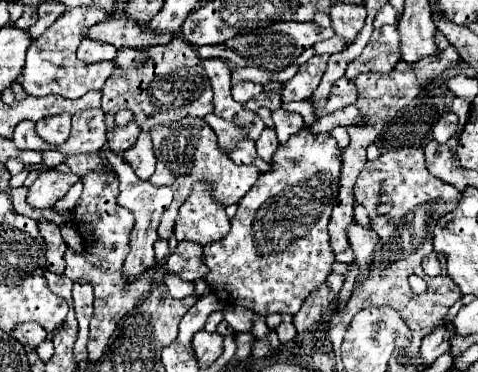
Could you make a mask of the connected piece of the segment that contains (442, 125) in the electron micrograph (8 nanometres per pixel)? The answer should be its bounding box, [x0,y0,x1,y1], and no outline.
[432,111,458,143]

